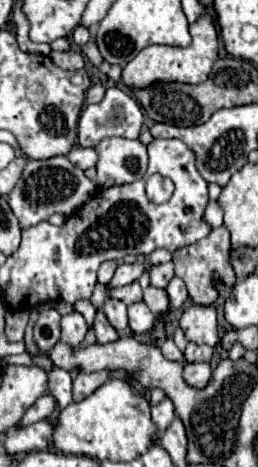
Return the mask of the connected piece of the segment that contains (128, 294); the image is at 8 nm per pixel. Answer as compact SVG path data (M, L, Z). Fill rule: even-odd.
M133 281L129 285L123 285L123 287L111 287L107 291L107 297L109 299L119 299L123 301L125 305L131 305L131 303L137 303L141 301L141 287L139 287L139 281Z

